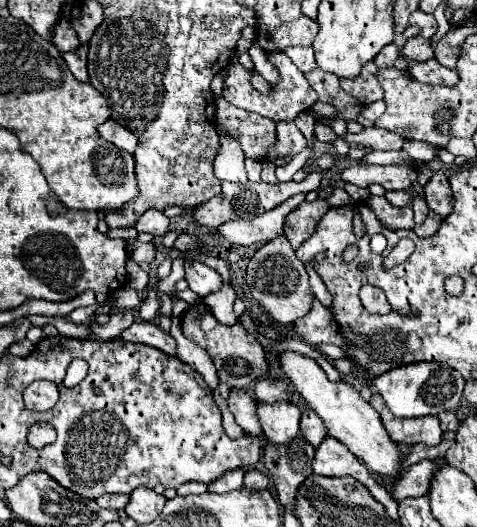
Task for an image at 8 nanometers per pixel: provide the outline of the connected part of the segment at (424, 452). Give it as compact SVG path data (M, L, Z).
M446 431L442 437L442 443L436 447L428 447L428 445L414 445L410 455L404 459L404 467L410 467L414 463L420 463L422 459L432 459L432 457L442 457L446 455L446 451L452 447L452 441L456 437L456 431Z

